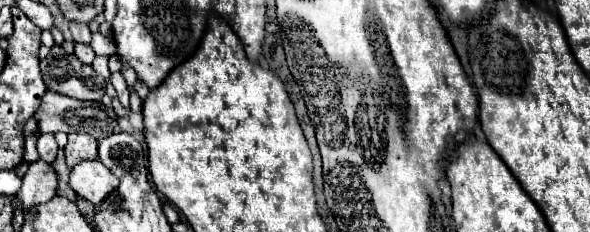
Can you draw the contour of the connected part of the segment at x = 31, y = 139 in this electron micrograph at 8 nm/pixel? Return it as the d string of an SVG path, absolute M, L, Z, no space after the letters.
M37 129L31 136L25 138L24 160L28 163L35 162L39 159L39 155L36 149L36 142L41 134L42 133Z

